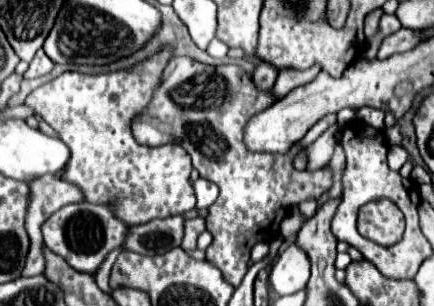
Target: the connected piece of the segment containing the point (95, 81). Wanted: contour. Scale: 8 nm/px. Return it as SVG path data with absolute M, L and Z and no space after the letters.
M173 46L161 48L157 54L149 56L147 60L117 72L107 74L81 74L81 72L63 72L55 80L39 86L33 90L25 104L35 108L37 116L41 116L51 128L57 130L59 138L69 146L71 160L67 162L67 170L63 174L65 180L77 184L91 204L109 204L113 212L125 224L145 224L155 218L167 218L175 214L183 214L195 208L195 192L189 180L191 174L191 156L175 142L165 146L141 146L133 140L131 122L139 112L147 108L155 88L159 86L163 68L173 56Z

